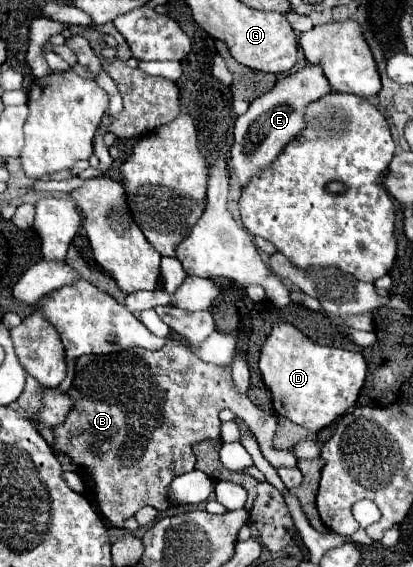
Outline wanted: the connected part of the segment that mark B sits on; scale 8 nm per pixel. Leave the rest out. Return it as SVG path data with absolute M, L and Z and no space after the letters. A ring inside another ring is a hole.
M177 341L167 343L161 351L133 349L99 357L83 355L77 359L77 375L69 395L75 405L67 421L53 429L55 451L69 455L91 475L103 517L119 529L141 507L157 507L159 511L171 507L171 481L195 467L191 445L219 437L217 415L225 407L247 421L257 435L263 457L273 467L297 465L293 453L273 449L277 417L239 395L227 367L201 361ZM133 393L137 393L137 429L129 421Z

